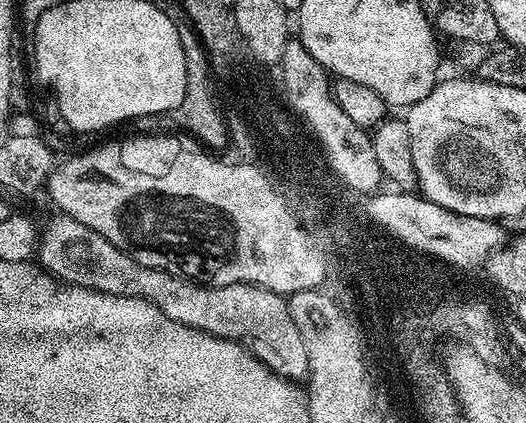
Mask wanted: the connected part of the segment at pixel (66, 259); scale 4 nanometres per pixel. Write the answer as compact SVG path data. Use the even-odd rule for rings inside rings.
M55 214L39 237L37 260L56 280L65 284L76 284L79 288L92 288L114 296L137 296L155 304L169 318L181 322L190 328L197 328L226 340L234 340L252 352L271 372L275 372L288 382L299 382L306 377L309 358L305 342L301 342L301 334L291 317L287 300L280 293L270 292L256 284L226 284L218 288L215 284L196 282L191 278L175 276L160 268L150 268L137 262L127 252L123 252L109 238L97 234L97 230L89 230L85 222L77 222L77 218Z

